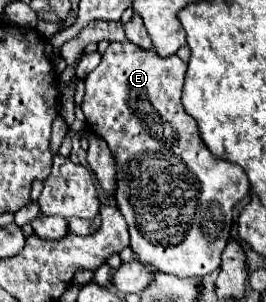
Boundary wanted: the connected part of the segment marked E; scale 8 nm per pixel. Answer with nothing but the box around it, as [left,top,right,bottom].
[82,42,250,278]

